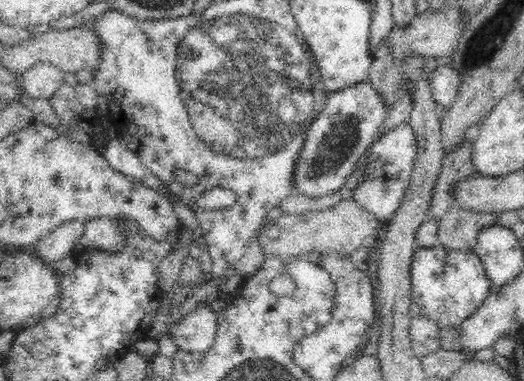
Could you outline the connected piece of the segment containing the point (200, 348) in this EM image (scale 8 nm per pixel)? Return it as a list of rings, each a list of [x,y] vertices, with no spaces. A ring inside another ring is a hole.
[[[211,300],[198,303],[197,308],[186,314],[177,324],[170,324],[167,332],[178,350],[204,353],[214,347],[218,324],[217,313],[212,310],[210,303]]]

